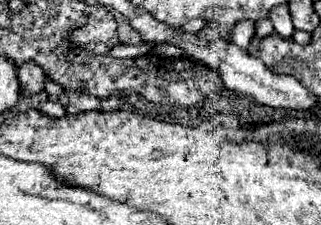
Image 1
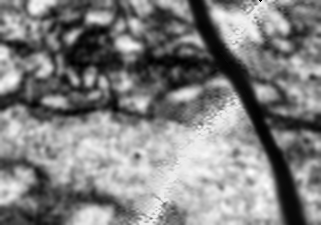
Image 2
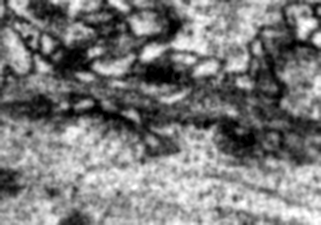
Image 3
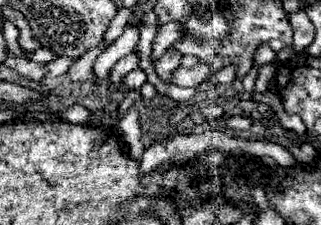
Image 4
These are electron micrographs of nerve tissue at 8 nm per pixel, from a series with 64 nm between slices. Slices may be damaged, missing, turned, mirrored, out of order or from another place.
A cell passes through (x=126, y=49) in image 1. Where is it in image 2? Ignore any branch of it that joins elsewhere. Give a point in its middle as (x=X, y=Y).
(x=124, y=43)

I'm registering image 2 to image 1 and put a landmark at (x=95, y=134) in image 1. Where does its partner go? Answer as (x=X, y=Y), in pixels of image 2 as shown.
(x=107, y=130)

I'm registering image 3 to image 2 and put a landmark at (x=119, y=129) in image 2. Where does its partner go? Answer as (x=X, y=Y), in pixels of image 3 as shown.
(x=101, y=132)

